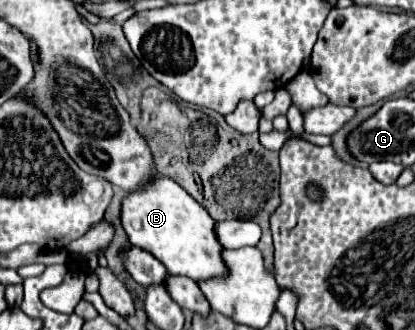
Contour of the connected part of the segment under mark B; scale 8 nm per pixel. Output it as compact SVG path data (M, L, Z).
M155 174L145 188L131 192L123 200L121 222L131 244L159 258L169 274L187 276L195 282L227 276L223 246L215 236L215 220L175 180Z

